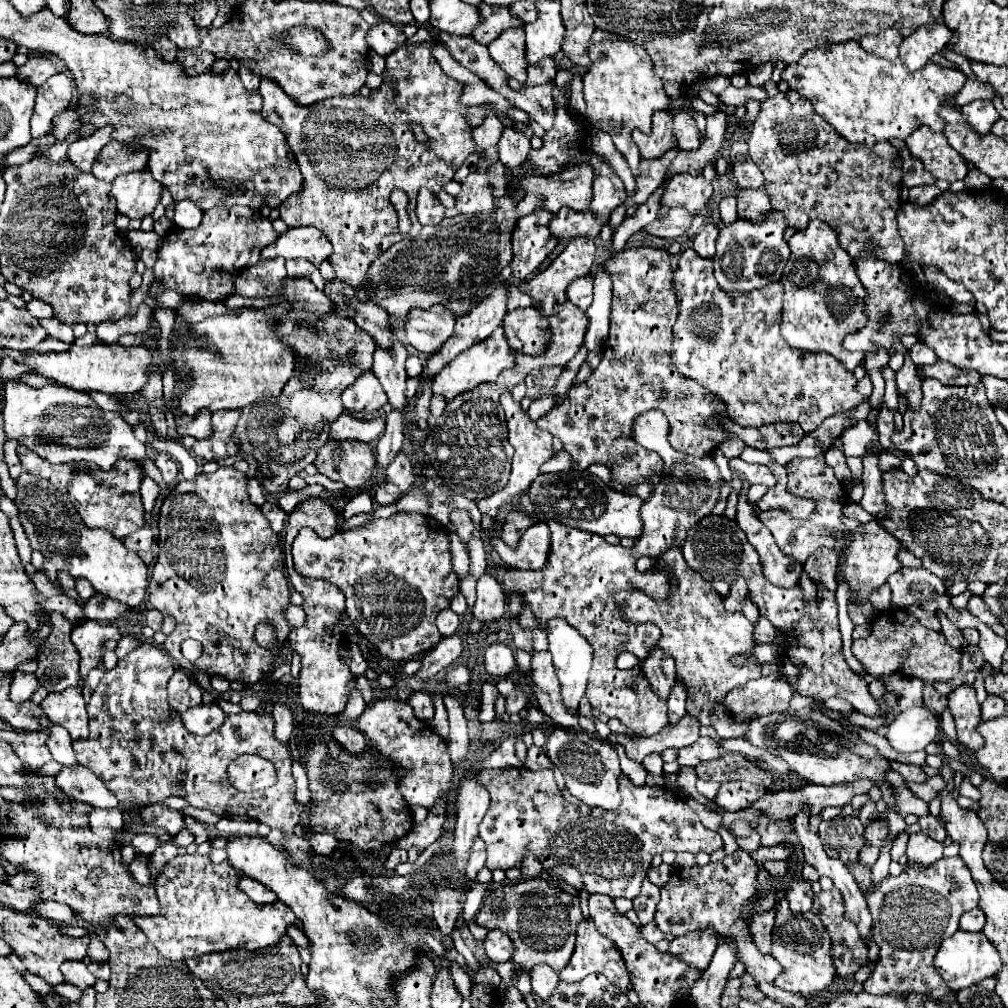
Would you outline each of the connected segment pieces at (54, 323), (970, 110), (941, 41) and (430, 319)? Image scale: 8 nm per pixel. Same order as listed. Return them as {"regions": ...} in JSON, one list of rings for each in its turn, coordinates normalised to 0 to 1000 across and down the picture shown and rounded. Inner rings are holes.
{"regions":[[[[51,314],[51,316],[39,316],[39,322],[47,328],[47,332],[51,332],[51,334],[55,334],[59,338],[72,340],[72,336],[74,336],[70,324],[64,322],[64,320],[59,320],[55,314]]],[[[965,100],[957,106],[953,106],[953,110],[955,110],[957,118],[963,122],[963,126],[973,134],[981,132],[985,122],[991,118],[991,112],[989,112],[985,100]]],[[[936,23],[915,25],[894,43],[894,59],[902,70],[910,70],[932,53],[943,39],[943,29]]],[[[412,307],[404,314],[404,336],[408,344],[416,350],[430,352],[430,348],[438,346],[438,340],[441,340],[449,328],[451,328],[451,313],[447,309],[443,311],[430,311]]]]}

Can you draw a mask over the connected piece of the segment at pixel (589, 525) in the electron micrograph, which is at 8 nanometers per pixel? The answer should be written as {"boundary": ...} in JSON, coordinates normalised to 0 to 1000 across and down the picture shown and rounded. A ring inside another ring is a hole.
{"boundary":[[[557,467],[557,469],[537,469],[525,483],[523,491],[531,501],[533,515],[545,517],[553,515],[563,523],[586,527],[592,531],[612,531],[612,533],[634,533],[636,519],[636,501],[640,499],[632,491],[622,491],[606,487],[594,473],[576,467]],[[547,489],[547,491],[543,491]]]}

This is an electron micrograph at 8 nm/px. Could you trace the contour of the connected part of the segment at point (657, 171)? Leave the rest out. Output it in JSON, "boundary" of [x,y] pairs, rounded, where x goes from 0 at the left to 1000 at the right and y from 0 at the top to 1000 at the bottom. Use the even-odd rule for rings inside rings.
{"boundary":[[[672,148],[668,150],[662,150],[658,156],[654,158],[636,158],[634,162],[634,174],[630,176],[630,182],[632,182],[632,188],[630,188],[630,193],[626,195],[626,199],[630,203],[636,203],[640,201],[640,197],[644,197],[644,193],[658,182],[662,170],[664,170],[664,164],[666,164],[666,158],[672,154]]]}

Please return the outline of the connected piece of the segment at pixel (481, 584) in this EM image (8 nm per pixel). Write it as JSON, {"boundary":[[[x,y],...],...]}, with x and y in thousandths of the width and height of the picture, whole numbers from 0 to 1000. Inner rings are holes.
{"boundary":[[[481,566],[473,574],[473,596],[469,602],[469,612],[475,614],[477,618],[483,618],[497,614],[501,606],[503,606],[503,590],[497,578],[487,568]]]}

